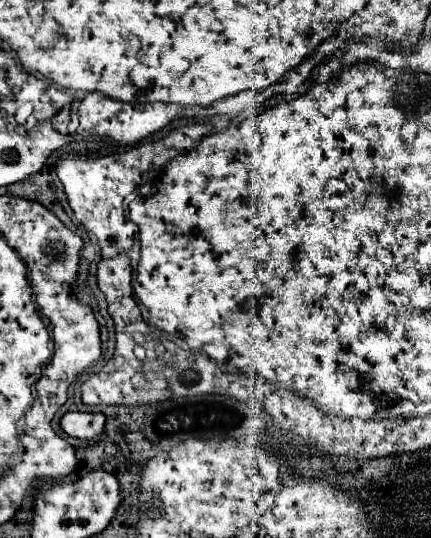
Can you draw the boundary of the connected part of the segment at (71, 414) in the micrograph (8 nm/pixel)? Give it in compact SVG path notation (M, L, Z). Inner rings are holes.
M68 411L64 413L60 425L70 437L78 439L92 439L104 431L106 417L102 413L82 413L82 411Z

